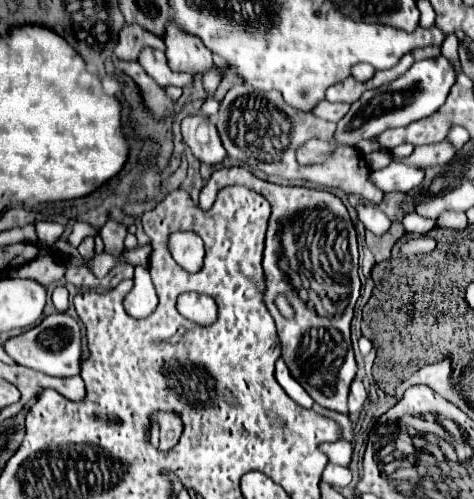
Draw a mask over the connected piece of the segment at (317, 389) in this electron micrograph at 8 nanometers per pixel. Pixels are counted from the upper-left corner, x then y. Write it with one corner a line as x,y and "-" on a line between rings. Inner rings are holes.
222,168
216,170
212,174
212,178
208,180
208,184
202,188
200,192
200,208
202,210
210,210
216,194
220,192
220,188
226,188
230,184
238,184
238,186
246,186
250,190
256,190
258,194
262,194
270,206
272,206
272,214
268,218
268,232
266,232
266,248
264,248
264,274
266,274
266,294
264,294
264,302
272,314
272,318
276,320
278,326
278,336
280,336
280,344
282,344
282,360
286,362
290,374
302,384
302,388
312,396
314,402
318,402
324,408
330,410
342,410
342,414
348,414
348,406
346,406
346,398
348,398
348,390
350,390
350,382
356,376
356,360
354,360
354,350
352,350
352,342
350,342
350,322
354,316
354,306
356,300
360,296
360,278
358,278
358,244
356,244
356,230
354,224
348,216
348,210
344,208
344,204
340,202
340,198
336,198
330,192
324,190
310,190
310,188
298,188
298,186
278,186
278,184
270,184
264,182
256,176
252,176
246,168
-
304,210
318,210
318,214
326,212
330,216
330,220
334,218
334,226
336,226
336,218
340,216
340,230
336,230
338,234
332,236
332,224
326,224
326,234
332,238
332,246
330,246
330,260
326,258
324,248
322,250
322,258
314,260
306,258
302,260
302,268
304,270
296,270
296,266
288,266
288,260
284,260
284,246
282,246
282,230
284,230
284,220
290,220
292,216
300,216
300,212
-
284,294
290,302
290,306
294,308
294,318
284,318
280,314
280,310
276,308
274,300
276,296

